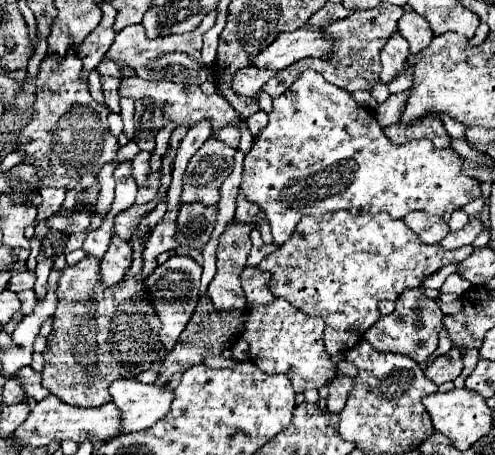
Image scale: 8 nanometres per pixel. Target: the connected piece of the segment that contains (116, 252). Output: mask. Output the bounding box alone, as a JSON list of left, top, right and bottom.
[102,236,132,284]

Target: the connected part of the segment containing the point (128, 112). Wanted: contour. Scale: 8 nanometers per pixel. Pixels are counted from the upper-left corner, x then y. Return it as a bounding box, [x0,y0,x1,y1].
[120,98,136,142]

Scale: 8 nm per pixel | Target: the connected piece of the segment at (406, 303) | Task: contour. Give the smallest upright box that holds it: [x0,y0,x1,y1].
[364,288,442,364]

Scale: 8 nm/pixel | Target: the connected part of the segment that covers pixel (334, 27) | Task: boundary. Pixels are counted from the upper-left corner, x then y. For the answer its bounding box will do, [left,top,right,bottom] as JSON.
[262,2,404,98]

